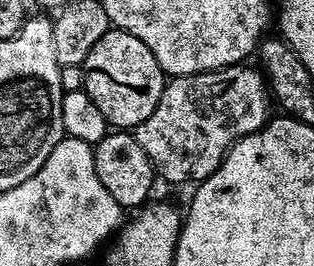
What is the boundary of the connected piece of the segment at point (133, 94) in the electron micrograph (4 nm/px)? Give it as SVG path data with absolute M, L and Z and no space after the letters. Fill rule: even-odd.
M111 30L100 38L84 61L84 91L115 129L133 130L156 110L168 83L160 62L140 38Z

